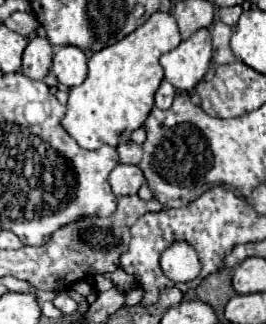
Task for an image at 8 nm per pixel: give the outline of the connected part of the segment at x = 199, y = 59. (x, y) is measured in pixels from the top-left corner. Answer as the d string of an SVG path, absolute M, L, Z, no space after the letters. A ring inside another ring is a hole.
M199 29L187 41L161 57L165 79L179 91L191 91L207 73L213 43L207 29Z

